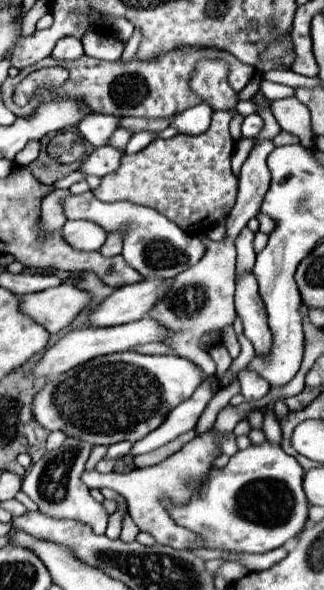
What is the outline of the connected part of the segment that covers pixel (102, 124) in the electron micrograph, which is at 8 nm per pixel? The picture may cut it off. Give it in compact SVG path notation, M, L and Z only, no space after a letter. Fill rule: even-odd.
M89 115L87 119L83 119L77 125L77 131L93 147L101 147L113 135L117 125L119 125L119 117L113 117L113 115Z

